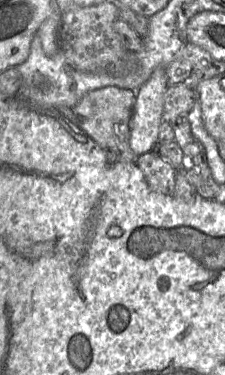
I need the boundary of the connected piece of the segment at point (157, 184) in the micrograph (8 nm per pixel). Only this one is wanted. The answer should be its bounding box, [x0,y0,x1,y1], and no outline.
[136,151,177,195]

